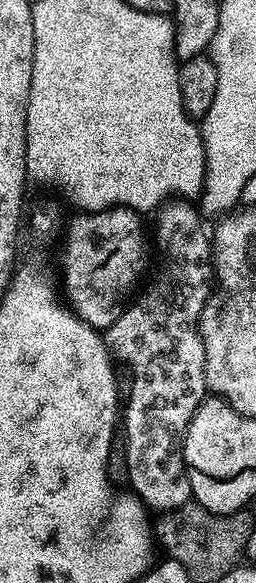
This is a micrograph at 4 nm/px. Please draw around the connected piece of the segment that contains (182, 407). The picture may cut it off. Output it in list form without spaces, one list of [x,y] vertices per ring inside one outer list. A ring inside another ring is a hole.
[[[174,198],[169,202],[163,203],[157,209],[156,217],[158,216],[158,225],[154,228],[154,236],[158,239],[158,248],[162,251],[162,261],[158,264],[158,273],[154,276],[154,281],[146,288],[146,293],[129,306],[123,307],[120,318],[116,318],[116,322],[112,322],[112,326],[105,329],[104,339],[106,342],[106,349],[110,351],[111,357],[119,365],[127,364],[130,367],[130,401],[125,401],[124,404],[124,424],[126,420],[126,441],[124,447],[126,449],[126,466],[124,469],[125,475],[130,475],[129,487],[132,489],[135,496],[146,505],[147,509],[158,511],[158,514],[165,514],[167,512],[175,512],[178,508],[182,508],[191,499],[190,485],[184,479],[184,473],[187,469],[186,461],[182,458],[182,443],[186,437],[188,426],[192,422],[192,418],[196,414],[196,410],[206,399],[208,389],[206,386],[206,371],[204,370],[204,342],[202,336],[198,333],[198,319],[202,316],[202,311],[206,305],[207,300],[210,299],[212,291],[211,281],[215,279],[214,265],[212,263],[212,236],[209,231],[205,232],[202,229],[204,217],[197,207],[191,201],[185,198]]]

